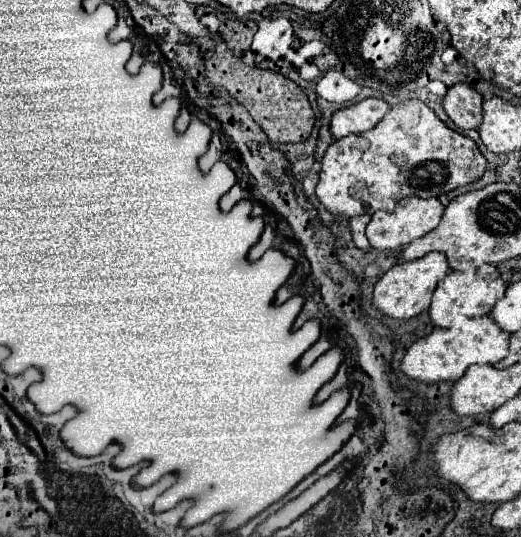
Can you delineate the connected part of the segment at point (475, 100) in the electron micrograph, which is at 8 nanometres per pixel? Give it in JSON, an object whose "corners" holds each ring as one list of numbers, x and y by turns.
{"corners":[[466,83,450,87,442,107,458,129,478,129,482,123,482,95]]}

